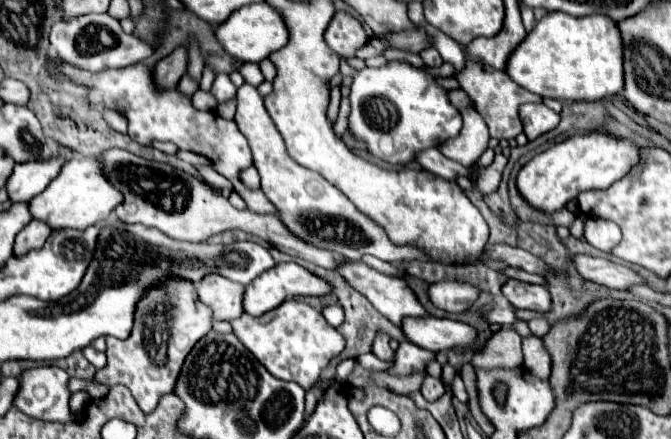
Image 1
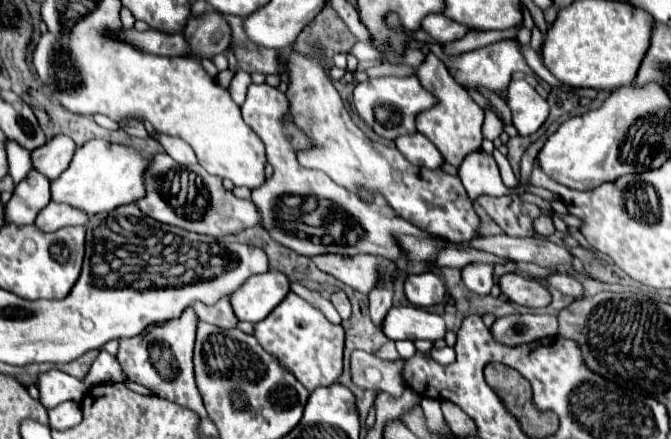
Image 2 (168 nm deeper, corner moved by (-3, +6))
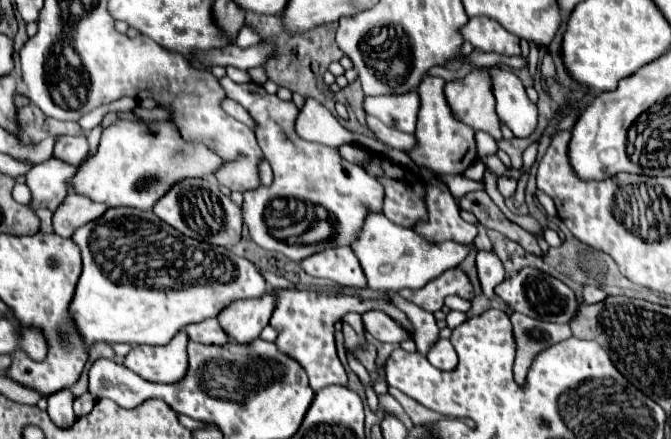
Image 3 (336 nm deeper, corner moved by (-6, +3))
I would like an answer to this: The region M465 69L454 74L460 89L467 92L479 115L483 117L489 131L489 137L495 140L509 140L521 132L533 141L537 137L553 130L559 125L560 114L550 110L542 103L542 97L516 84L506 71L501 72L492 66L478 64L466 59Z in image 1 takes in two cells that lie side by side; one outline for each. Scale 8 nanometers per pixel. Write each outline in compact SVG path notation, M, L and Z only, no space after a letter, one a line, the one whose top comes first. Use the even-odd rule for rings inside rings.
M468 58L466 62L465 69L454 76L459 81L460 89L467 92L474 103L474 108L483 117L489 131L489 137L495 138L495 140L515 139L518 134L523 133L523 123L519 119L519 106L528 102L542 102L542 97L516 84L506 71L501 72L492 66L478 64L478 62L470 61Z
M528 102L519 106L519 119L523 123L525 136L529 141L533 141L549 130L555 129L559 125L560 114L550 110L542 102Z

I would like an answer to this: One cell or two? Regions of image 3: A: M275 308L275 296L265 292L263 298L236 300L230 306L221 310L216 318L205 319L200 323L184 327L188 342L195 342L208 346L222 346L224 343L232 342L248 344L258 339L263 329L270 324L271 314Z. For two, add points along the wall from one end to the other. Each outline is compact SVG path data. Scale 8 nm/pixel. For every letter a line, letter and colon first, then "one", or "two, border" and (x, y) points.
A: two, border (216, 317), (219, 328), (230, 339)

